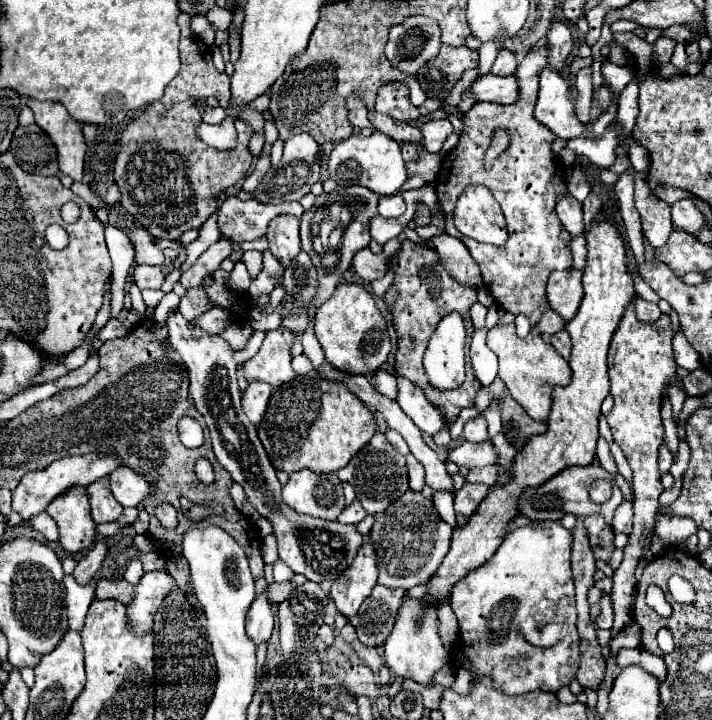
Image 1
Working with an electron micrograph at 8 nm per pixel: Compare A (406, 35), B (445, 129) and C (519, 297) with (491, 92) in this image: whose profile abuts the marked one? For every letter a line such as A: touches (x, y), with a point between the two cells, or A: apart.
A: apart
B: apart
C: touches (505, 103)

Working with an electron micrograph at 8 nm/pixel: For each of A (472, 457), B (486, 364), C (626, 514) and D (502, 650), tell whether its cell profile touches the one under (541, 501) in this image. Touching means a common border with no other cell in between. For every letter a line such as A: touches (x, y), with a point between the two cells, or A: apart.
A: apart
B: apart
C: touches (614, 512)
D: touches (546, 520)

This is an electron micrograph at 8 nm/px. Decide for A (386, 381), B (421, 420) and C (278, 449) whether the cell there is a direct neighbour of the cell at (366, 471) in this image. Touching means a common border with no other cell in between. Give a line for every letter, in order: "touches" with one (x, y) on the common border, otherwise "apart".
A: apart
B: apart
C: touches (355, 453)

